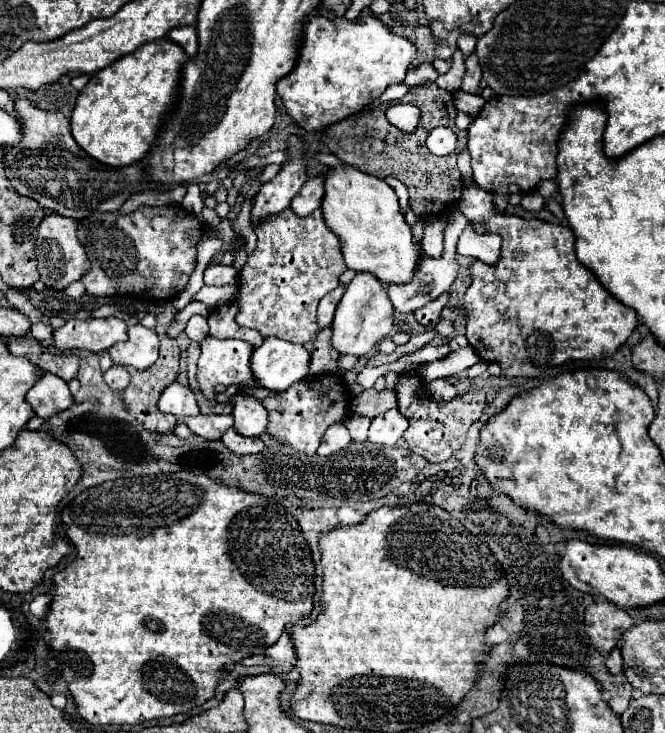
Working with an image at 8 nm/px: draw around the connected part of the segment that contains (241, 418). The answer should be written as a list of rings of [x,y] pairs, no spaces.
[[[236,392],[230,398],[232,404],[232,416],[234,416],[234,428],[242,436],[260,436],[266,430],[268,414],[266,408],[260,404],[254,396],[244,396],[242,392]]]

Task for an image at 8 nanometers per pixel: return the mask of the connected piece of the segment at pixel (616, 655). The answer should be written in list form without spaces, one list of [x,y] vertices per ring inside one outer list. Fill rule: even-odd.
[[[614,648],[610,652],[610,656],[606,658],[606,668],[612,672],[612,674],[620,674],[622,672],[622,656],[620,656],[620,650]]]

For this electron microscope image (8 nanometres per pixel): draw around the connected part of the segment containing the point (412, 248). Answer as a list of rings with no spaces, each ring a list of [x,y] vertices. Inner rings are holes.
[[[352,166],[334,168],[326,174],[326,194],[322,202],[324,220],[328,220],[328,228],[338,234],[340,240],[344,240],[344,262],[348,268],[356,272],[370,272],[384,284],[408,284],[414,278],[414,272],[424,256],[420,240],[414,240],[412,228],[408,226],[404,212],[400,210],[398,196],[392,186],[388,186],[384,180],[374,178],[370,174],[364,174]]]

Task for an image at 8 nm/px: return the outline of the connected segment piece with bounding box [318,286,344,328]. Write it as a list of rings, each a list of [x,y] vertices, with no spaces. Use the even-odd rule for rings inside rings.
[[[338,286],[336,290],[328,292],[328,294],[322,298],[322,302],[318,304],[318,326],[320,326],[320,328],[330,328],[330,326],[332,326],[334,310],[336,310],[336,306],[338,306],[342,294],[344,294],[344,286]]]

